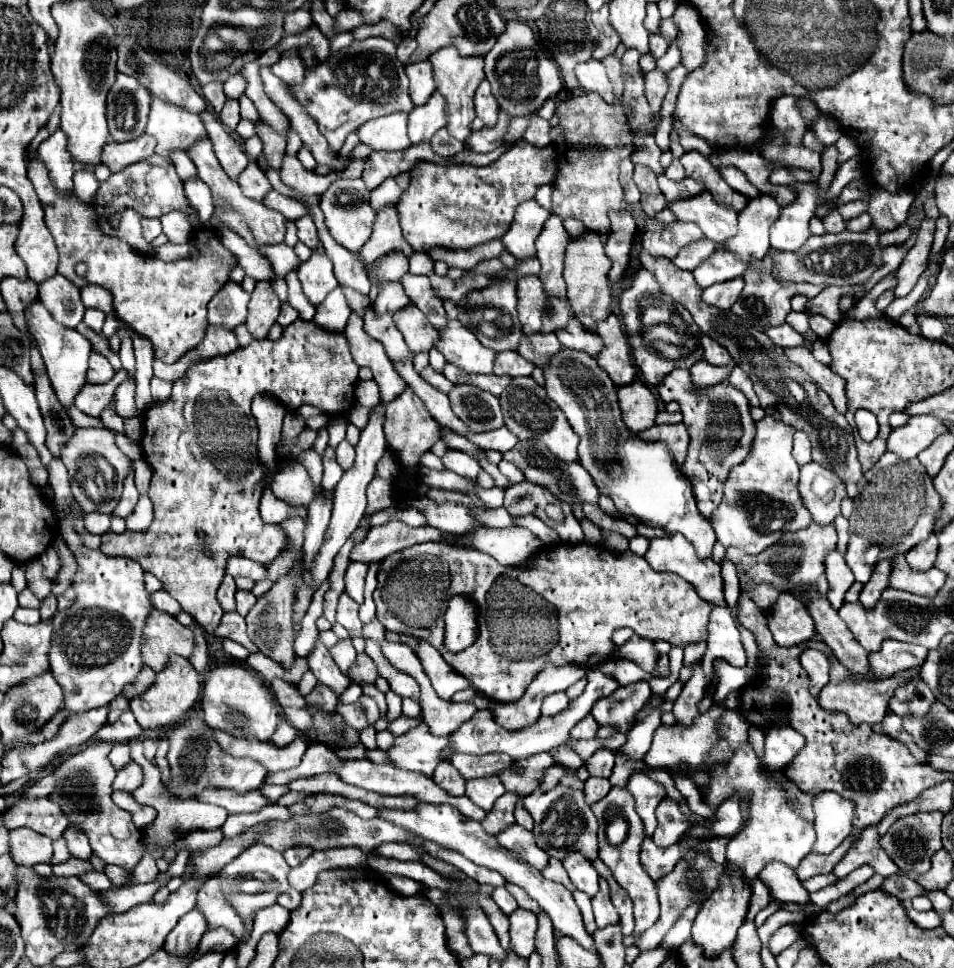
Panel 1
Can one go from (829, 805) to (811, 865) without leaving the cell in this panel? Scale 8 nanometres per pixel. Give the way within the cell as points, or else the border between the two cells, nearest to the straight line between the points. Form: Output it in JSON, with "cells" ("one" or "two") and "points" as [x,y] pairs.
{"cells":"two","points":[[813,851],[819,854],[830,854],[833,850],[840,847],[850,835],[855,834]]}

